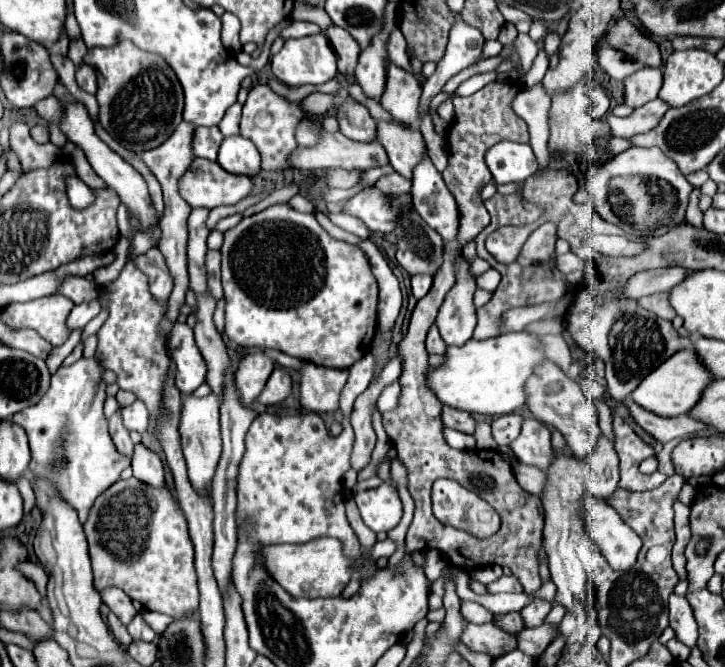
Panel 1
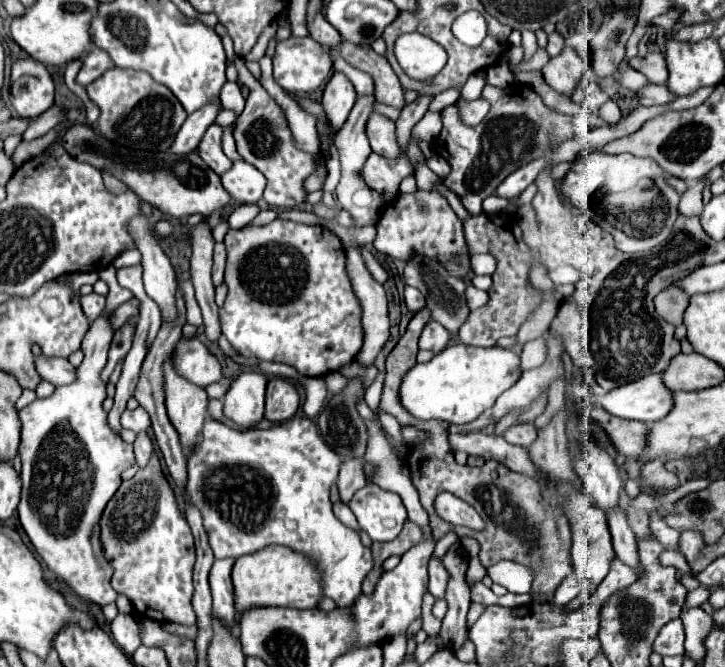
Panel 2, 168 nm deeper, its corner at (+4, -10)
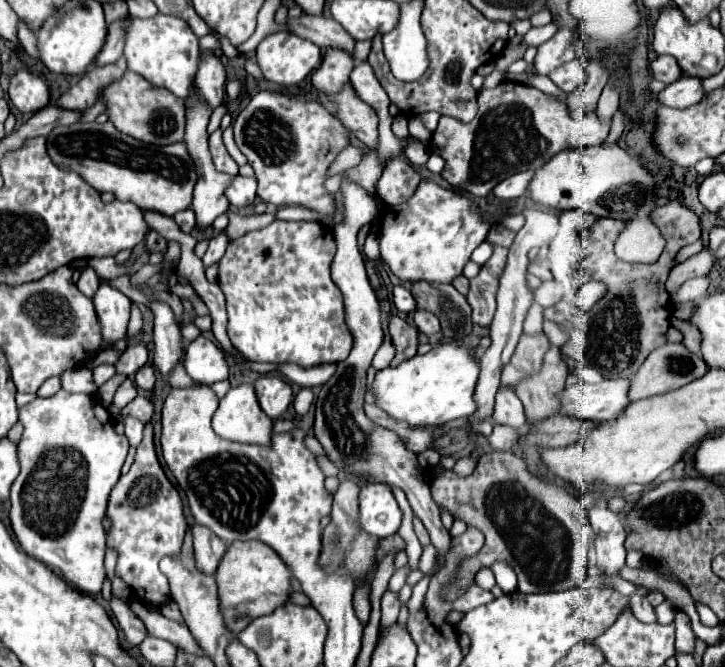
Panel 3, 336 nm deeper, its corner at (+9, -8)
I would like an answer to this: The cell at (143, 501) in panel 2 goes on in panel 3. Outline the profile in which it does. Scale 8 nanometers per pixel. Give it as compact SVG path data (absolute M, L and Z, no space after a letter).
M146 424L144 428L144 440L138 446L136 460L130 472L120 476L114 490L110 492L106 516L110 520L106 542L108 548L116 550L118 554L116 576L128 584L128 588L134 592L136 598L140 598L140 602L144 602L146 596L148 608L166 606L170 602L170 586L168 586L168 578L160 572L158 562L164 556L172 556L174 560L180 558L188 524L184 520L180 494L168 482L156 458L150 424Z

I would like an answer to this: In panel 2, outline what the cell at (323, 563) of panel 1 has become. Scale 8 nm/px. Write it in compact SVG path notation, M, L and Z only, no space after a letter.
M265 546L259 552L239 556L231 578L235 588L235 620L241 620L241 614L251 608L315 608L323 596L319 568L287 546Z

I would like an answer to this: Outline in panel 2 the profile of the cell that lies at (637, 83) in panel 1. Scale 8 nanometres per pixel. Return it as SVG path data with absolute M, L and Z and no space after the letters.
M649 84L639 92L641 104L643 106L653 106L653 104L669 104L675 100L675 94L667 86L655 86Z

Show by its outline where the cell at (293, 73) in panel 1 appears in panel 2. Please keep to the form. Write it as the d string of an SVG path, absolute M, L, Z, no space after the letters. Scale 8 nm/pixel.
M289 36L287 40L277 42L275 56L273 56L273 76L283 90L289 90L293 94L317 90L321 84L325 84L331 78L331 72L333 72L333 62L329 58L329 52L311 36L305 38Z

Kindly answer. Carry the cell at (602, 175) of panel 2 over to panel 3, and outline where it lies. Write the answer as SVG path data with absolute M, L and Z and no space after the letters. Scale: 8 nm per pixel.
M618 144L562 150L536 172L528 190L532 200L546 208L582 210L600 218L624 220L626 228L614 244L616 256L622 260L656 262L664 250L666 240L650 218L656 210L656 180Z

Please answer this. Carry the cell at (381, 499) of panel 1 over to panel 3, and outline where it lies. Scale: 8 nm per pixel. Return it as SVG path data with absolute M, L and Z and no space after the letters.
M364 484L360 488L360 526L368 534L376 538L392 536L400 522L402 512L386 484Z

